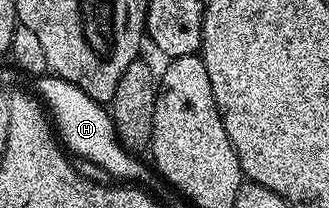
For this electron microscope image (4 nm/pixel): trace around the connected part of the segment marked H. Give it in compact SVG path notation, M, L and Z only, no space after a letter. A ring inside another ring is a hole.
M51 73L37 76L33 83L37 91L35 94L46 108L57 136L69 154L100 167L108 176L114 178L111 180L120 183L144 185L144 182L152 177L149 166L147 169L138 160L141 158L135 157L121 145L111 114L103 104L94 102L88 94L82 92L72 82L58 78Z

